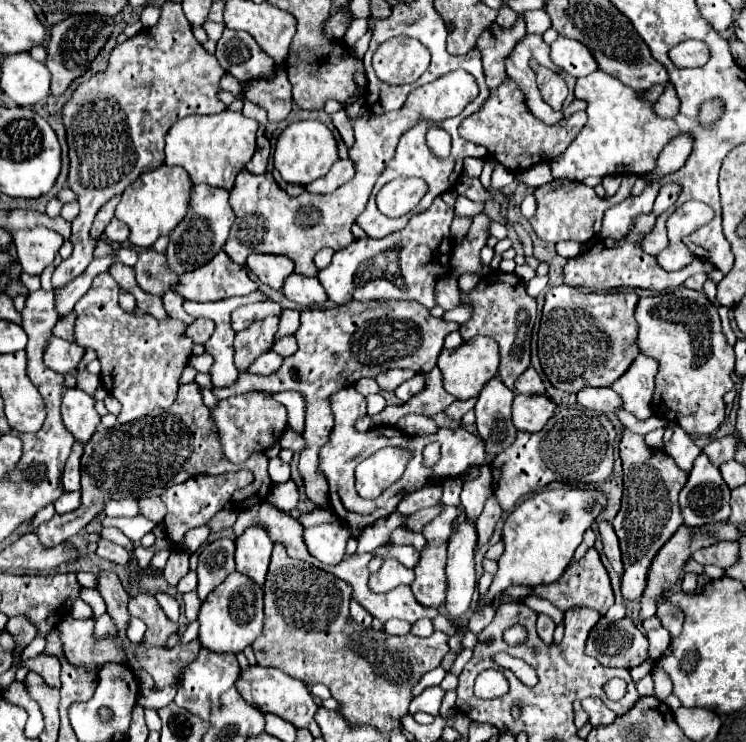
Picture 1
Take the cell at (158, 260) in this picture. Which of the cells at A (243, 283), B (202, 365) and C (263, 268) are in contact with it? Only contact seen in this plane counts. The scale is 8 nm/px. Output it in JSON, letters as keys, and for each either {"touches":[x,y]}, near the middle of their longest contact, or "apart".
{"A":{"touches":[178,284]},"B":"apart","C":"apart"}

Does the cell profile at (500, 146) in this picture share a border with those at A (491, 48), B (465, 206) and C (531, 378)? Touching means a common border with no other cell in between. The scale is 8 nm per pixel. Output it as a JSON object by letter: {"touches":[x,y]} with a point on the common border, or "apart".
{"A":{"touches":[500,85]},"B":"apart","C":"apart"}

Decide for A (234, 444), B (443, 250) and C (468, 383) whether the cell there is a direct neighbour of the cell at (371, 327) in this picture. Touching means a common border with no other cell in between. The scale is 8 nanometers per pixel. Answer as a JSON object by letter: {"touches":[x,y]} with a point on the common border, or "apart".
{"A":{"touches":[247,391]},"B":{"touches":[386,298]},"C":{"touches":[438,356]}}

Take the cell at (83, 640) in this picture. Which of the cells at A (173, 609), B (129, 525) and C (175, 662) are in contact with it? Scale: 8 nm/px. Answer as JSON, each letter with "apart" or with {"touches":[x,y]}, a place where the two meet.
{"A":"apart","B":"apart","C":{"touches":[124,653]}}

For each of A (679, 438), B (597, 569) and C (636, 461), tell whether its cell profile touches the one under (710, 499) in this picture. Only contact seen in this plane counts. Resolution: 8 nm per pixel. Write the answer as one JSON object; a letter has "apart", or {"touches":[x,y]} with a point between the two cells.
{"A":{"touches":[693,464]},"B":"apart","C":{"touches":[678,500]}}

